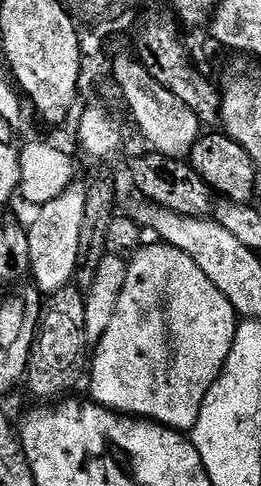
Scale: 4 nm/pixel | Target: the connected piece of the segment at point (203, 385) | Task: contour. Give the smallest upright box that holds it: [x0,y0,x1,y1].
[88,240,240,432]

